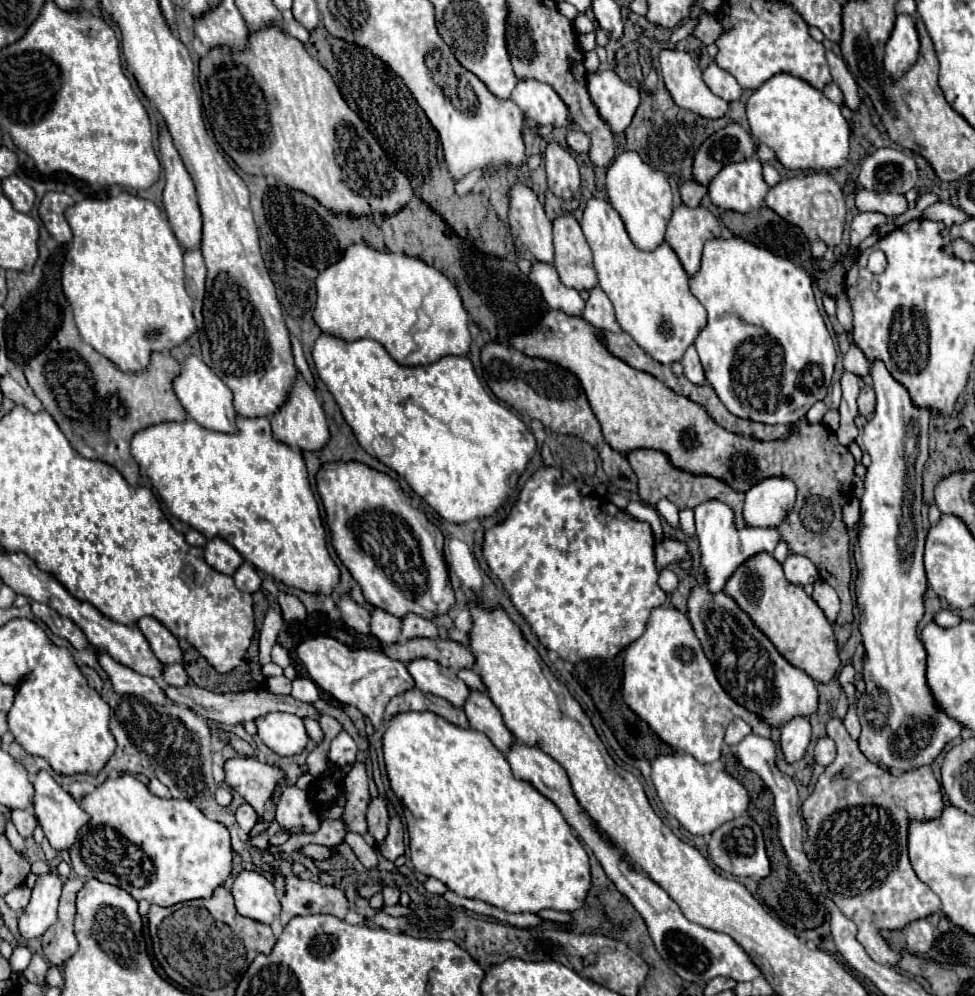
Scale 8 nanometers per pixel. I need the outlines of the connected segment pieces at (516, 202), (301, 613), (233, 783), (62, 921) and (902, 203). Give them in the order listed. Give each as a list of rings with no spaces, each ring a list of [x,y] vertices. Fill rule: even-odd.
[[[517,182],[509,188],[507,198],[509,198],[507,226],[531,250],[533,258],[553,262],[551,220],[547,218],[545,208],[539,202],[537,194],[527,184]]]
[[[281,592],[279,594],[279,606],[281,606],[281,612],[283,612],[283,618],[287,624],[293,624],[297,620],[305,620],[307,612],[305,612],[305,606],[301,604],[301,600],[293,594],[285,594]]]
[[[231,758],[225,762],[225,782],[257,810],[258,823],[266,801],[273,798],[277,786],[285,784],[285,772],[257,758]]]
[[[69,878],[65,882],[61,904],[59,904],[59,920],[41,938],[45,958],[55,966],[63,966],[65,960],[69,960],[69,956],[73,956],[79,948],[73,932],[73,920],[77,914],[75,898],[81,888],[83,888],[81,878]]]
[[[859,190],[855,204],[859,212],[881,212],[885,216],[899,216],[907,210],[907,200],[903,194],[891,194],[891,192],[869,192]]]

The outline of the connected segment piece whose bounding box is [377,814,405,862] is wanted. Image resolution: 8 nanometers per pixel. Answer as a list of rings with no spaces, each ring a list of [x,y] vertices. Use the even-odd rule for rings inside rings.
[[[395,814],[389,818],[389,832],[385,836],[385,840],[381,844],[377,844],[377,850],[391,862],[395,862],[397,856],[401,856],[405,852],[405,844],[403,844],[403,824],[401,818]]]

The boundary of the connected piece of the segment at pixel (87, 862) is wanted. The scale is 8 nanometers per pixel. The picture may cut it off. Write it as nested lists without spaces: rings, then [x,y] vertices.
[[[123,774],[115,780],[107,780],[87,794],[81,808],[91,816],[87,834],[81,836],[79,844],[73,846],[69,856],[77,876],[97,878],[107,884],[115,884],[127,890],[135,900],[145,898],[149,904],[173,906],[177,902],[187,902],[195,898],[209,898],[217,886],[231,876],[233,870],[233,848],[229,840],[229,830],[215,820],[209,820],[199,808],[189,800],[167,800],[149,792],[135,776]]]

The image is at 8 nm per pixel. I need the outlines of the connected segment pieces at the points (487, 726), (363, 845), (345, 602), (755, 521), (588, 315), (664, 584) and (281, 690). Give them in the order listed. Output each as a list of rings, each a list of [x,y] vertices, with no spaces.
[[[471,690],[469,700],[465,702],[465,714],[471,722],[471,728],[487,734],[487,738],[505,754],[509,752],[509,744],[513,744],[515,736],[501,724],[501,712],[493,708],[493,702],[483,692]]]
[[[347,830],[347,834],[345,834],[343,840],[351,846],[351,850],[355,852],[355,856],[361,860],[361,864],[363,864],[365,868],[377,866],[377,854],[375,854],[375,850],[373,850],[371,844],[367,844],[367,842],[363,840],[361,834],[357,834],[357,832],[353,832],[353,830]]]
[[[341,598],[339,612],[349,628],[357,630],[359,634],[369,634],[369,610],[359,606],[351,598]]]
[[[769,476],[745,494],[743,516],[749,526],[779,526],[791,512],[797,486],[787,476]]]
[[[595,286],[595,288],[589,290],[589,300],[585,304],[583,318],[589,324],[593,324],[595,328],[599,328],[599,330],[605,330],[605,332],[621,332],[621,326],[617,324],[615,314],[613,314],[611,300],[605,296],[605,292],[599,286]]]
[[[665,568],[665,570],[659,572],[659,582],[657,582],[657,584],[661,586],[661,590],[665,590],[665,592],[669,594],[669,592],[673,592],[675,586],[677,586],[677,576],[675,576],[669,568]]]
[[[273,676],[273,678],[267,680],[267,688],[273,694],[285,694],[285,696],[289,696],[291,694],[291,680],[285,678],[285,676]]]

